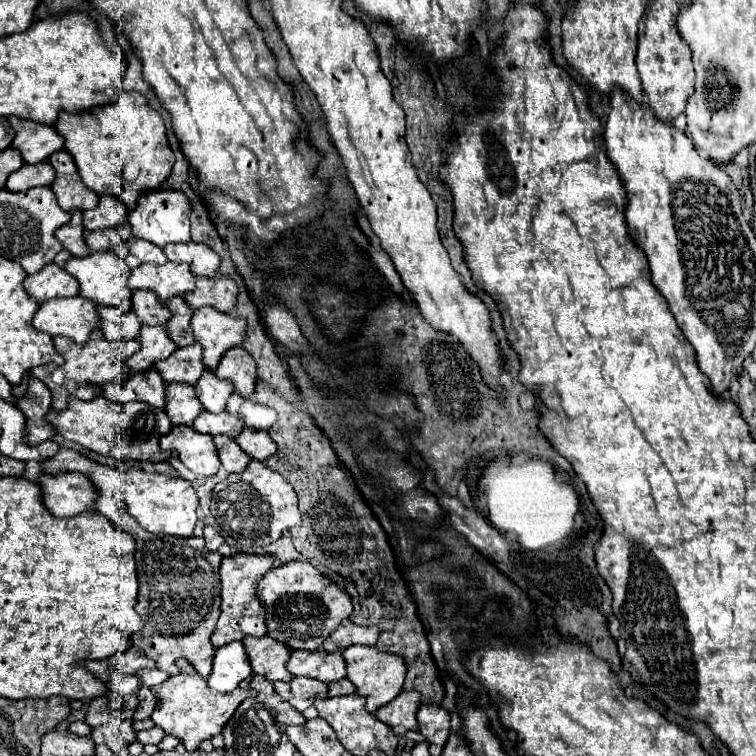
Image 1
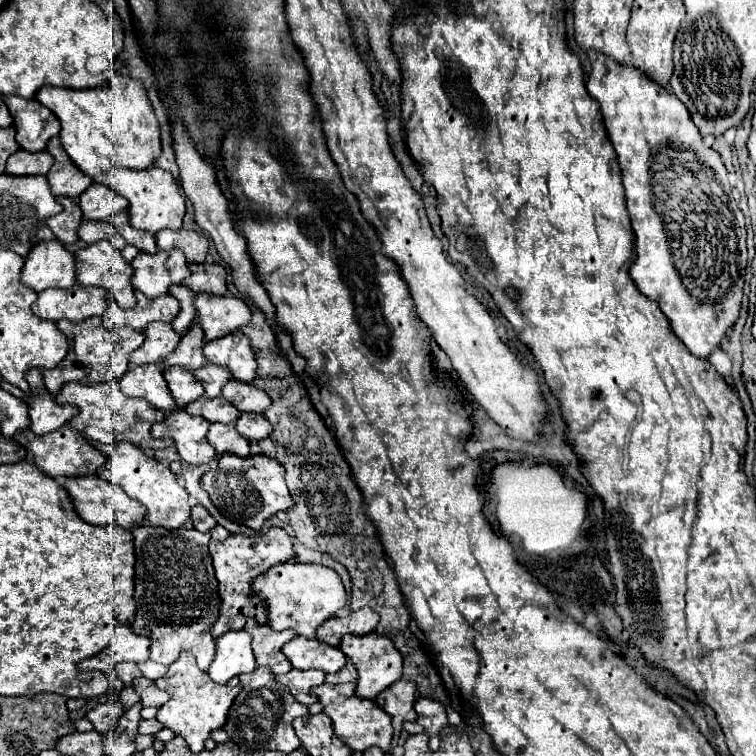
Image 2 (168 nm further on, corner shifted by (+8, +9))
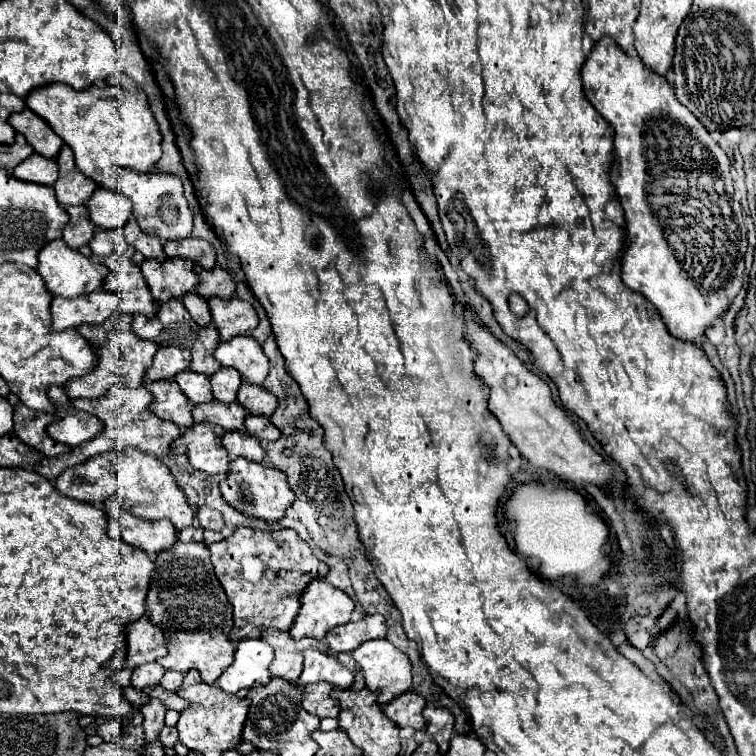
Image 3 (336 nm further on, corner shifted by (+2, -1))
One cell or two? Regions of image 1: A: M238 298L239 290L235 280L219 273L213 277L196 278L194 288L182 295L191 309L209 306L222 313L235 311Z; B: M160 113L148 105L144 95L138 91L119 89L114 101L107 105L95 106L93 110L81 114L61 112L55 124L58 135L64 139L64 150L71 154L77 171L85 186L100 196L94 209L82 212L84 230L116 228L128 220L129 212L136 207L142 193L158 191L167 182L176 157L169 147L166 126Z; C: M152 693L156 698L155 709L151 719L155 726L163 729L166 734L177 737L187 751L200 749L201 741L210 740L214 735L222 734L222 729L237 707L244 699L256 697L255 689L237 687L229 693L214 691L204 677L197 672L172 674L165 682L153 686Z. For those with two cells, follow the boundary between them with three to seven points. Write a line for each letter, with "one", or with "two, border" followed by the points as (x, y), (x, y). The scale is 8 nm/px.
A: one
B: two, border (100, 196), (104, 193), (113, 194), (130, 211)
C: one

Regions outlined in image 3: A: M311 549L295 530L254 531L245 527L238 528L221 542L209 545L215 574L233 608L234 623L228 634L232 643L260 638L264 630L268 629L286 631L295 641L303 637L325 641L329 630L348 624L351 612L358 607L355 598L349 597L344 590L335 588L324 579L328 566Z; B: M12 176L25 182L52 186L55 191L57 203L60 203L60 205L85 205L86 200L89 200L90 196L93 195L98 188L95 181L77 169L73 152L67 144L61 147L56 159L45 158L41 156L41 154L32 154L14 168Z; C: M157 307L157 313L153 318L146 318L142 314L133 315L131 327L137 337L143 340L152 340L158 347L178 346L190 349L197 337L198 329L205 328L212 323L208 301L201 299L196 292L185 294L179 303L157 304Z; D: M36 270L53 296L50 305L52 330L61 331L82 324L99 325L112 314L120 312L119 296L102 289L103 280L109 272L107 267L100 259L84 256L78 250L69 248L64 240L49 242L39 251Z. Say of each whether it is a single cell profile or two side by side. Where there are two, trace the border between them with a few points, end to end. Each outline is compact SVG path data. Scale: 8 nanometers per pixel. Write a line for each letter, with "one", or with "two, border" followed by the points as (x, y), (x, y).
A: two, border (323, 578), (313, 578), (302, 589), (296, 614), (286, 631)
B: two, border (56, 159), (58, 176), (52, 186)
C: two, border (181, 301), (189, 315), (198, 328)
D: two, border (101, 289), (94, 289), (88, 293), (82, 293), (70, 298), (58, 295), (53, 297)

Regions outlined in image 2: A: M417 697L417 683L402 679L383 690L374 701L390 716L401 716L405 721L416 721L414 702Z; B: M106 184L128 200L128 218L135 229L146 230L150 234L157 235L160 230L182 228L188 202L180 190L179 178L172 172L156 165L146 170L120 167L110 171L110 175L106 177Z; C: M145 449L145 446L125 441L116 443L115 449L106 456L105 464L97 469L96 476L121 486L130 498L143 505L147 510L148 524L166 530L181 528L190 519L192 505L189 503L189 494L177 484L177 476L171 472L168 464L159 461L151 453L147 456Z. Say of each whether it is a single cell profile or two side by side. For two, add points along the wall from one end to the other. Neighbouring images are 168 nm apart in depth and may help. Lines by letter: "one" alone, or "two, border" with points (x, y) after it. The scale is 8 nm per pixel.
A: one
B: one
C: one

